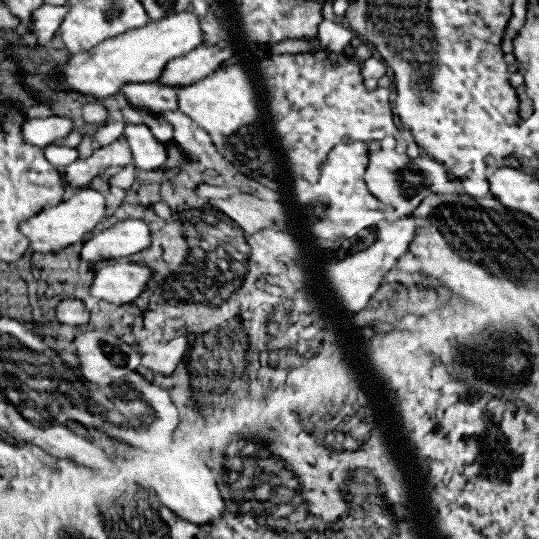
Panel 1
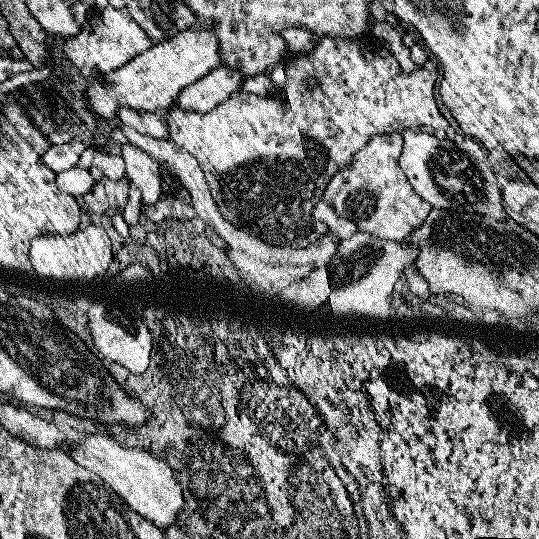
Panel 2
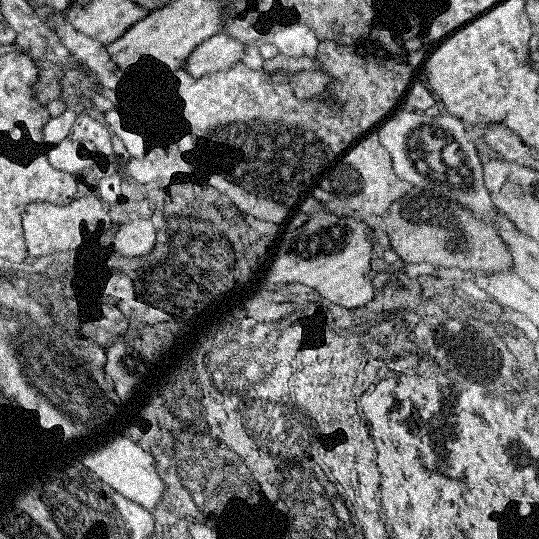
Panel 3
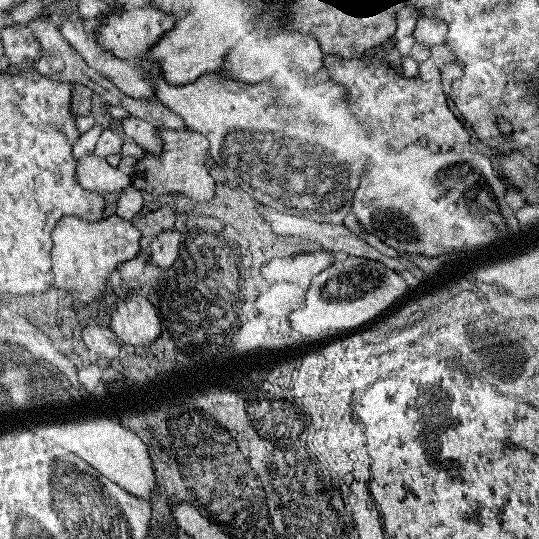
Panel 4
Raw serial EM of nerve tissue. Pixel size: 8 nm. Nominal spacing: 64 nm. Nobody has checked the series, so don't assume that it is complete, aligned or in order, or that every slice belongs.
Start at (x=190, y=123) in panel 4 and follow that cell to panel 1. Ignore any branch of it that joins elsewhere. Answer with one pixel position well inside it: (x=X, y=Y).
(x=286, y=111)

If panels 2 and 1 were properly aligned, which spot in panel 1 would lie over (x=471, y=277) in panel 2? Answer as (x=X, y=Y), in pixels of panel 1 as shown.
(x=463, y=267)

